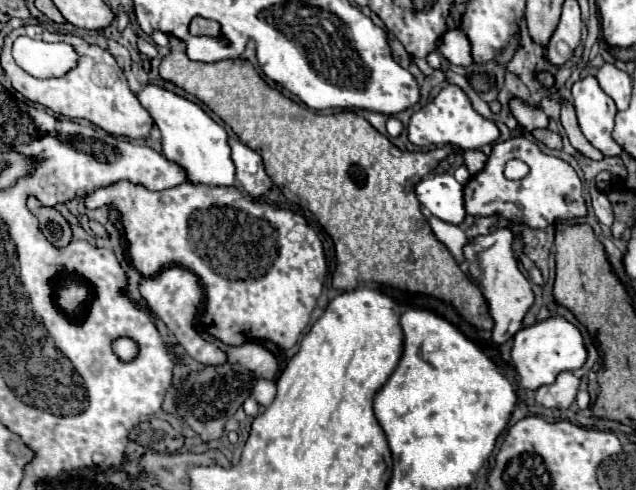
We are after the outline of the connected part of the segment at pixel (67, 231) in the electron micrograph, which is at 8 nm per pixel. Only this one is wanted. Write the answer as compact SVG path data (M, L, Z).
M39 208L37 210L37 218L39 218L39 226L41 232L45 234L45 238L49 242L53 242L55 248L63 248L71 242L71 228L67 224L67 220L55 210L55 208Z

